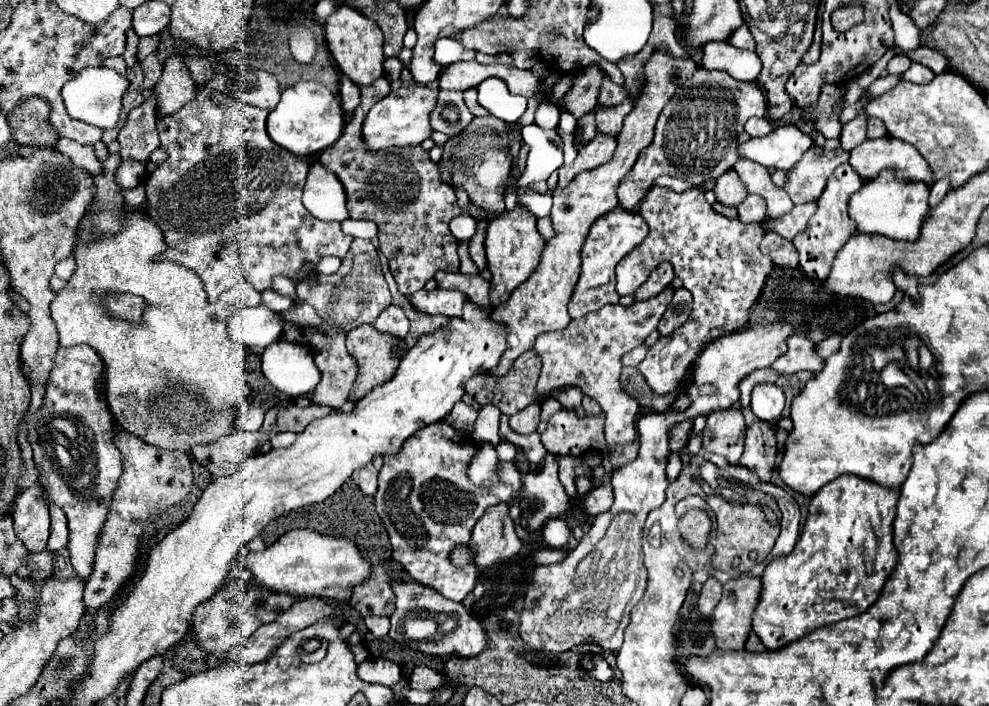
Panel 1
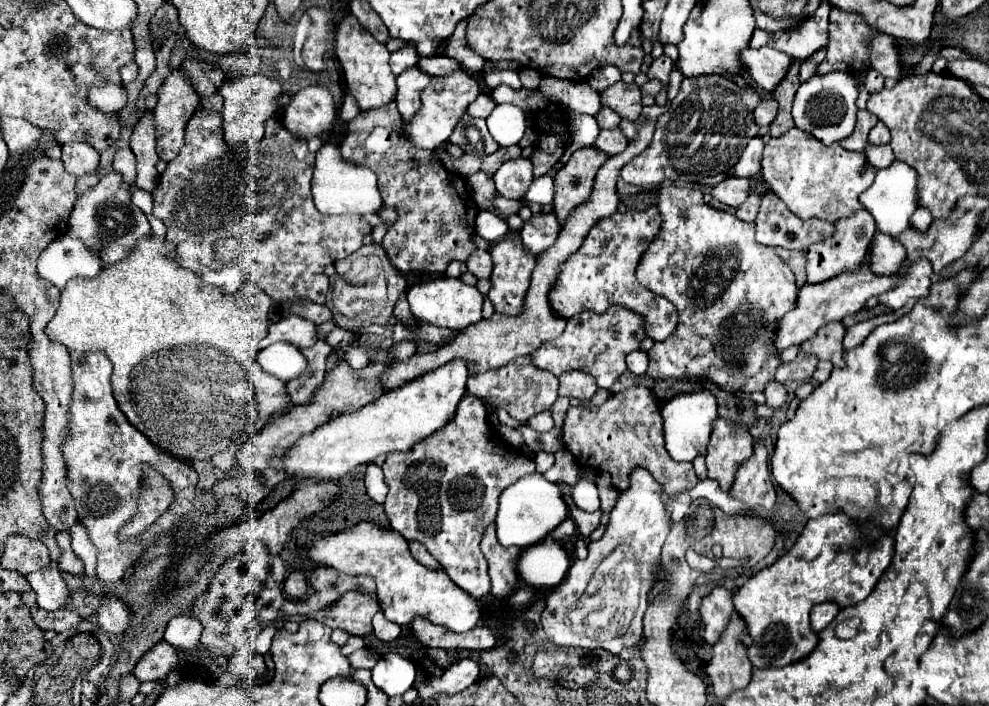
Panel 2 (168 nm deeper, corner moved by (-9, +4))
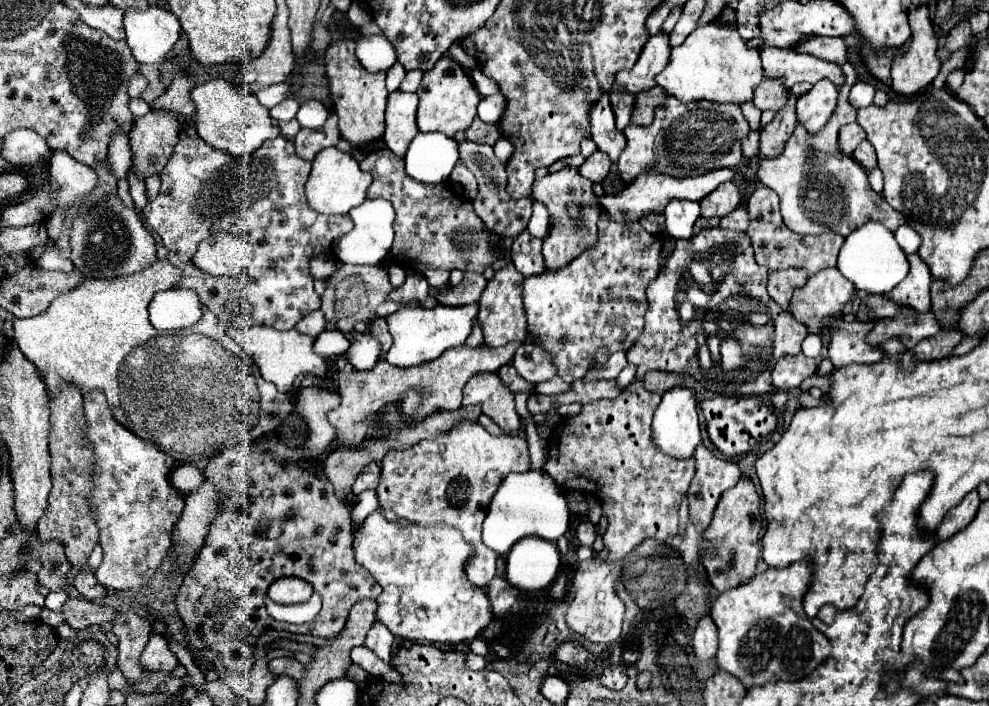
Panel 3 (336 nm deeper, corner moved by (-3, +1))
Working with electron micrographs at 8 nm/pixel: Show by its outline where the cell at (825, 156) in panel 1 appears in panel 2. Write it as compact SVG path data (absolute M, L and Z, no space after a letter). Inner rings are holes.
M796 126L778 138L770 138L764 148L762 176L766 184L800 218L834 222L840 216L850 216L862 208L858 196L872 184L874 174L876 170L866 162L862 152L850 152L840 142L826 146Z

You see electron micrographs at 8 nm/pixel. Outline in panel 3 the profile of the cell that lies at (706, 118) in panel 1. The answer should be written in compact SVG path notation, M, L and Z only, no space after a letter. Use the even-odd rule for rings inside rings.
M674 97L666 99L666 109L658 109L650 127L634 127L632 123L624 129L626 149L620 155L618 169L624 183L630 183L640 171L652 167L666 171L674 177L680 175L704 175L722 167L736 167L742 163L740 141L750 133L748 121L744 119L740 105L734 103L680 103Z

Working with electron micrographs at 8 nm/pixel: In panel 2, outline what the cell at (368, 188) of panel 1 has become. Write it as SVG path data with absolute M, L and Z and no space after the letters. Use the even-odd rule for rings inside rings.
M390 100L382 108L360 112L354 120L346 122L346 138L340 144L342 158L370 168L378 176L378 190L384 204L398 212L398 220L388 228L382 240L390 262L404 274L444 274L452 260L466 262L476 250L474 242L470 242L478 214L476 204L470 200L466 180L462 180L460 174L448 172L434 158L432 150L404 144L394 126L402 127L396 100Z

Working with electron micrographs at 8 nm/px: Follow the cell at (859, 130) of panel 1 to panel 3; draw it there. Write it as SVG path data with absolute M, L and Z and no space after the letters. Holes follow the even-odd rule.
M850 123L850 125L844 125L840 129L840 149L844 155L852 155L852 151L866 139L866 133L856 125L856 123Z

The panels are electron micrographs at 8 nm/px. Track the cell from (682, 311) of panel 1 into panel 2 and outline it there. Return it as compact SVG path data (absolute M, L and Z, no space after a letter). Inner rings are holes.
M652 206L644 212L628 210L616 212L610 218L602 218L586 236L580 250L564 262L562 274L552 288L550 304L556 314L570 318L584 310L604 312L612 304L624 304L626 308L642 312L648 326L648 336L654 340L668 338L678 326L678 312L676 306L662 296L652 296L650 290L636 284L634 270L640 262L640 256L654 240L662 224L660 212Z

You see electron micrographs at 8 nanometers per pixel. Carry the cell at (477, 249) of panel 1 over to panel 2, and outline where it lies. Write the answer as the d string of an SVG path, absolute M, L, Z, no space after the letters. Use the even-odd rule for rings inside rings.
M476 250L472 252L472 256L468 258L468 272L472 272L474 276L478 276L478 284L476 288L486 294L488 288L490 288L490 274L492 274L492 258L490 258L490 252L488 250Z

